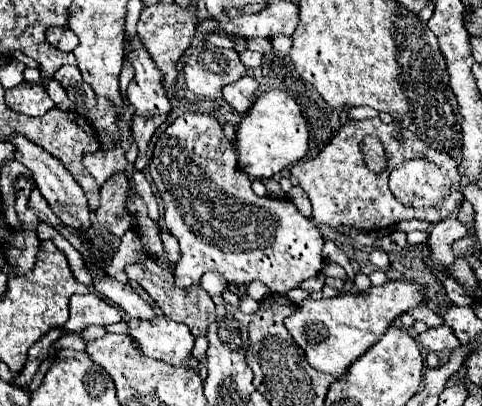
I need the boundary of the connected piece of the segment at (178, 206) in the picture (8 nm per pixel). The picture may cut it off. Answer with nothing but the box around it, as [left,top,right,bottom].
[148,113,324,295]

